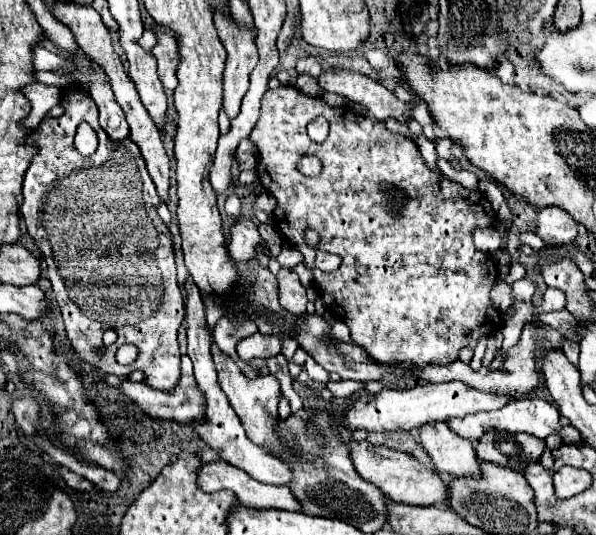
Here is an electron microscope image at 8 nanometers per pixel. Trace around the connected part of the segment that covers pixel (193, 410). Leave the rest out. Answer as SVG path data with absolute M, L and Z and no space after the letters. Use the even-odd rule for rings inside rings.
M182 356L182 374L180 374L180 382L178 386L174 386L168 392L162 390L154 390L152 386L148 386L146 382L132 382L126 380L120 386L120 392L126 394L140 410L144 410L150 418L168 418L168 420L176 420L176 422L202 422L204 420L204 394L200 394L200 388L196 386L196 378L194 378L194 370L192 370L192 360L189 356Z

